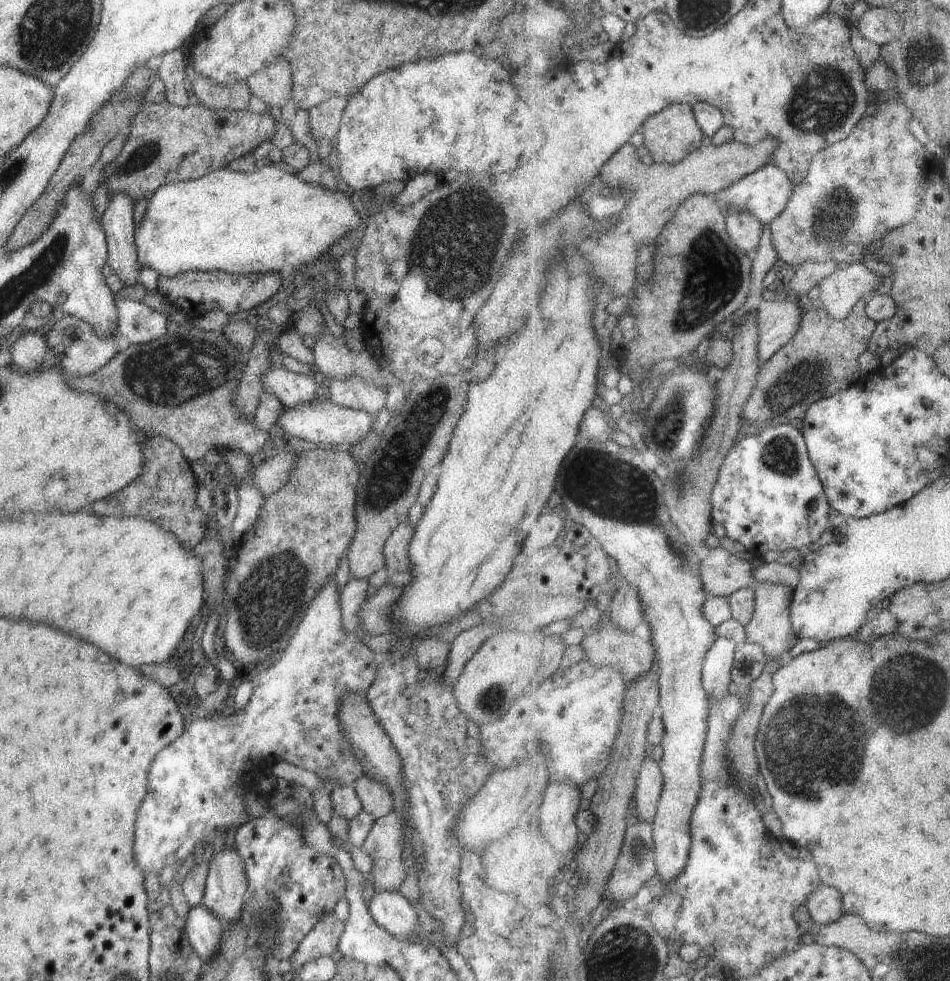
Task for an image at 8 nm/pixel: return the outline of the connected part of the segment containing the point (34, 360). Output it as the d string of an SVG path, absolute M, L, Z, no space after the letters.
M30 332L27 336L22 335L14 346L10 347L14 364L28 373L42 370L47 346L48 343L43 334L36 335Z

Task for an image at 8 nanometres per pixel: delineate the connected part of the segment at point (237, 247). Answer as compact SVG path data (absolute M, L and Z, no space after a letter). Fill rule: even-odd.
M277 163L267 166L259 165L258 169L251 173L237 173L230 169L218 169L211 171L199 179L175 180L174 183L161 186L147 202L146 212L143 214L142 222L135 229L135 245L138 255L138 262L141 269L148 267L156 273L167 277L188 271L224 271L227 273L238 273L247 275L250 273L278 273L286 275L289 272L296 272L302 278L302 272L306 266L316 262L320 256L328 253L336 240L346 236L348 232L355 231L357 226L364 226L365 212L357 205L352 194L343 193L340 190L330 190L321 184L312 184L301 181L298 177L284 170Z

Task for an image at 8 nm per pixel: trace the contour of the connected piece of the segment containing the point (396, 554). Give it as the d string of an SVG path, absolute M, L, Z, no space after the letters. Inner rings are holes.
M407 520L400 523L386 539L383 546L383 558L386 568L398 572L408 572L411 562L408 558L408 545L413 537L415 526Z

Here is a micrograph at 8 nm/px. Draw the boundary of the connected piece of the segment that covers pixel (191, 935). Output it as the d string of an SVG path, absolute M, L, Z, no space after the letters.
M202 903L190 908L185 921L184 931L192 948L204 962L210 960L219 951L223 935L222 922L209 909L205 909Z

